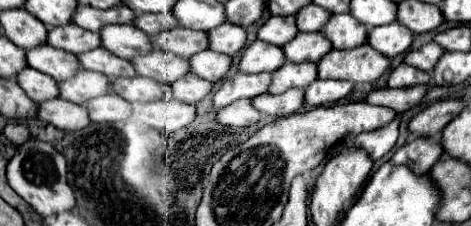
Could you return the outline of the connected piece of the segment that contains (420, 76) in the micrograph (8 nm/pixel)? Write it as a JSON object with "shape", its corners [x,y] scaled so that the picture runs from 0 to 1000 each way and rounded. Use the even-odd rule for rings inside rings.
{"shape":[[[849,283],[845,301],[837,301],[828,345],[824,345],[824,381],[828,389],[866,389],[866,381],[909,372],[909,363],[913,363],[913,327],[909,319],[896,319],[887,301],[866,292],[866,283]]]}

